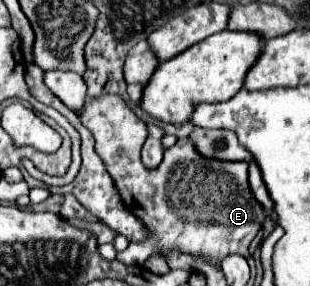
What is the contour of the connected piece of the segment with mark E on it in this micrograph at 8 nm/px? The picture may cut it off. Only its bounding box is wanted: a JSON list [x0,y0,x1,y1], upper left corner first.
[80,96,266,266]

